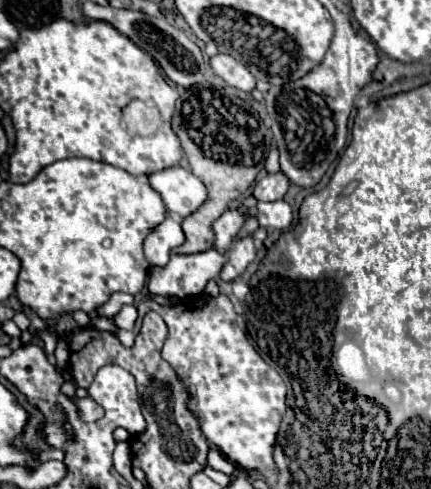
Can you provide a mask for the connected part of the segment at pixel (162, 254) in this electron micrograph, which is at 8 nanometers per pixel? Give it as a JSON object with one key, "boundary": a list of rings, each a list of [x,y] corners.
{"boundary":[[[171,213],[165,215],[165,219],[145,237],[145,257],[153,265],[165,265],[169,259],[171,249],[179,247],[185,241],[181,223],[171,217]]]}

